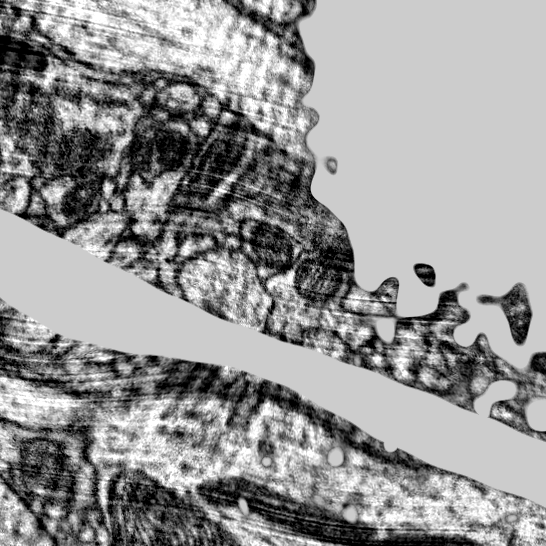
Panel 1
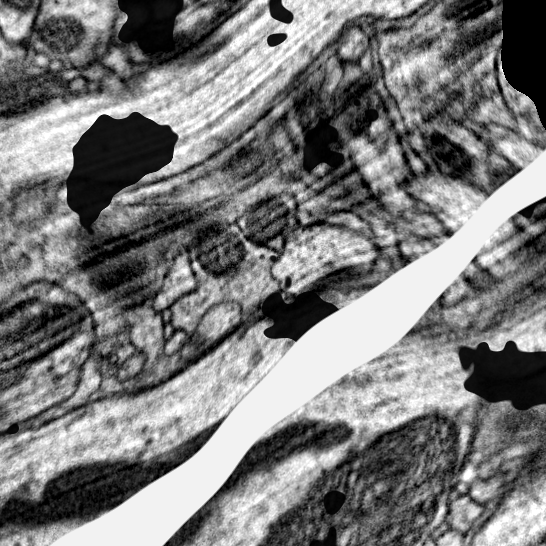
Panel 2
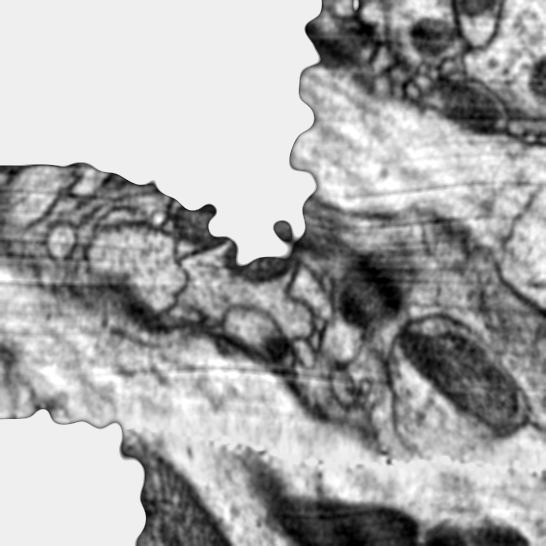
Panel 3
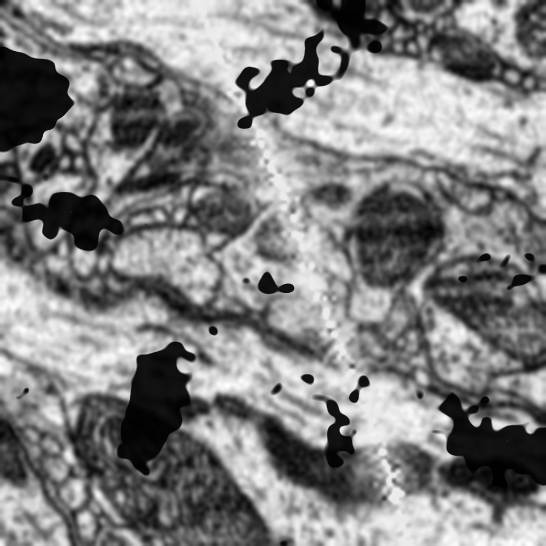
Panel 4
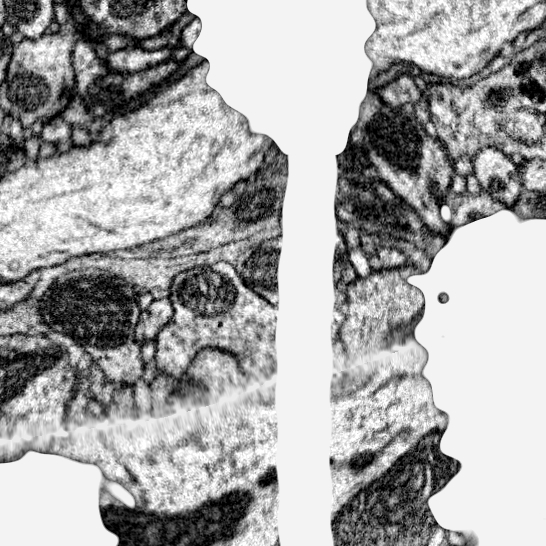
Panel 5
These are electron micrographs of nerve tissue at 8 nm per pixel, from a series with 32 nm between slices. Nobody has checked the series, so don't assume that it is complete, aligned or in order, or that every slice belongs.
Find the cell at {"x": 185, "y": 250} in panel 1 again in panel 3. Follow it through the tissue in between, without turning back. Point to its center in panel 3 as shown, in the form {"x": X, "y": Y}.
{"x": 125, "y": 216}

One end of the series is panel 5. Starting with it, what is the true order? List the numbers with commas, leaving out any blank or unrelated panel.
5, 4, 3, 2, 1

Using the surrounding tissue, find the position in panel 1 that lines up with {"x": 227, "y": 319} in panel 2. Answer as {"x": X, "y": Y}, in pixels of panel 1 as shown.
{"x": 315, "y": 343}

